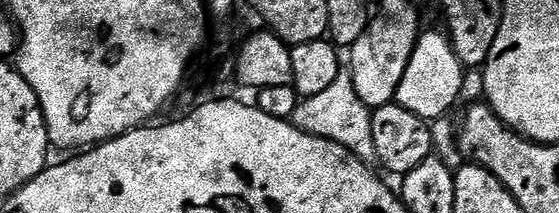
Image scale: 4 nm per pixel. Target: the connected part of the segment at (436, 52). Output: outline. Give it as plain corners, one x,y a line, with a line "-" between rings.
425,29
414,48
414,56
410,56
410,64
406,64
406,76
402,76
402,84
398,84
395,105
406,108
406,112
414,112
414,116
431,124
445,117
448,109
461,101
465,73
466,67
458,60
447,33

